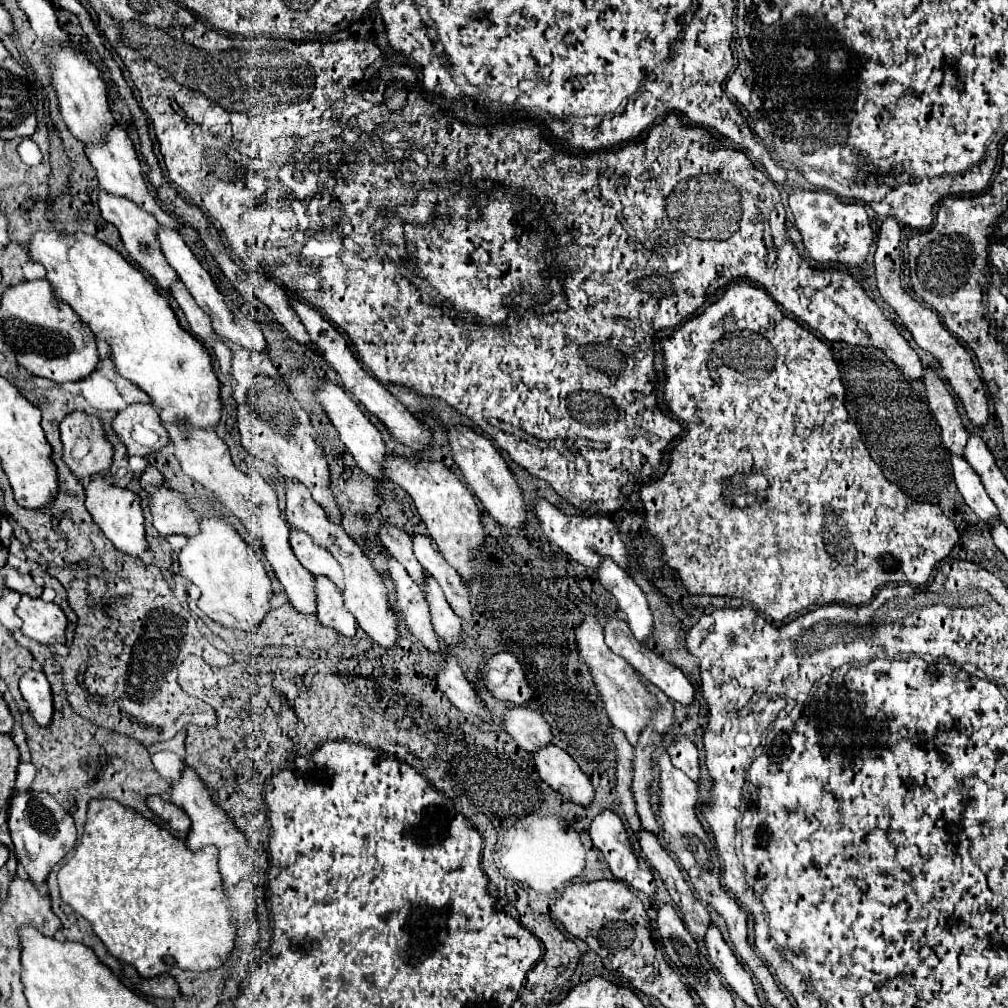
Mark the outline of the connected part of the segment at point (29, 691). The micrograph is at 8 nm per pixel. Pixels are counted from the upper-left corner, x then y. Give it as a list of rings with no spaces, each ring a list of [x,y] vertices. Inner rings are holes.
[[[29,669],[19,679],[19,689],[23,699],[27,701],[27,707],[33,719],[41,727],[47,727],[53,715],[53,701],[51,701],[51,689],[49,689],[49,681],[45,673],[39,669]]]

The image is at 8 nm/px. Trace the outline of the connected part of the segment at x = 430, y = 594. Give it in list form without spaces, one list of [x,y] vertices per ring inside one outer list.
[[[429,573],[423,575],[423,585],[425,585],[423,591],[429,601],[429,609],[431,609],[433,629],[453,649],[455,645],[461,643],[461,637],[459,637],[461,635],[461,617],[457,617],[453,613],[451,605],[445,601],[445,595],[441,593],[441,587],[437,585],[437,581],[433,581],[433,577]]]

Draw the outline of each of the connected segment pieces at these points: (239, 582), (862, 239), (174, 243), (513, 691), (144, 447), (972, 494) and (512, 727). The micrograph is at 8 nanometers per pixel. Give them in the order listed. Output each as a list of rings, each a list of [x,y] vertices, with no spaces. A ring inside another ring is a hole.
[[[207,513],[201,517],[201,531],[187,539],[187,547],[179,553],[179,565],[181,575],[201,591],[197,601],[199,609],[223,627],[253,633],[271,609],[269,601],[273,597],[273,587],[261,559],[245,543],[239,531],[219,513]]]
[[[792,188],[788,204],[795,215],[795,225],[803,237],[805,255],[827,269],[863,269],[865,257],[873,243],[869,215],[861,203],[843,203],[827,191],[807,191]]]
[[[159,225],[159,227],[157,227],[157,243],[159,243],[161,253],[165,255],[165,261],[177,271],[179,281],[189,289],[189,293],[193,295],[193,299],[197,301],[197,305],[211,317],[213,327],[217,329],[217,333],[225,335],[227,339],[231,339],[233,343],[237,343],[237,345],[241,345],[241,347],[245,347],[245,349],[259,351],[259,353],[265,351],[265,337],[263,337],[261,329],[259,329],[255,323],[251,323],[247,329],[243,329],[241,325],[235,323],[231,311],[227,309],[227,305],[225,305],[225,301],[223,301],[223,295],[217,291],[217,287],[213,285],[213,279],[211,279],[209,273],[199,265],[199,261],[197,261],[195,255],[191,253],[191,249],[189,249],[189,247],[183,243],[183,239],[179,237],[179,233],[177,233],[175,229],[165,229],[165,227]]]
[[[507,651],[495,653],[493,657],[487,659],[487,673],[483,675],[483,681],[485,681],[485,689],[493,697],[501,701],[509,701],[513,705],[523,705],[533,695],[529,683],[525,681],[523,667]]]
[[[149,403],[127,405],[113,419],[113,431],[117,439],[125,445],[129,457],[131,455],[149,457],[169,441],[167,431],[161,425],[155,407]],[[135,427],[137,427],[137,439],[133,437]]]
[[[951,455],[951,467],[959,493],[963,495],[965,503],[977,513],[977,517],[983,519],[985,523],[997,517],[997,507],[989,501],[989,495],[985,493],[985,487],[981,485],[977,473],[973,473],[971,465],[961,455]]]
[[[507,707],[503,713],[503,731],[525,751],[551,743],[551,729],[539,711],[529,707]]]

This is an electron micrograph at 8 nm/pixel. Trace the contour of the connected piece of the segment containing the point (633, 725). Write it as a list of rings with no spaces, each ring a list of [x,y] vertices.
[[[595,615],[583,617],[583,621],[575,629],[575,641],[577,641],[579,659],[589,667],[591,677],[593,677],[595,687],[597,687],[597,693],[599,693],[605,709],[607,709],[609,719],[613,721],[613,725],[617,729],[621,729],[627,735],[627,741],[631,745],[635,745],[639,731],[647,725],[647,719],[657,709],[655,697],[645,691],[645,687],[641,685],[641,681],[633,673],[633,667],[623,657],[619,657],[617,653],[613,653],[609,649],[609,645],[605,643],[605,637],[603,637],[603,627],[595,619]]]

